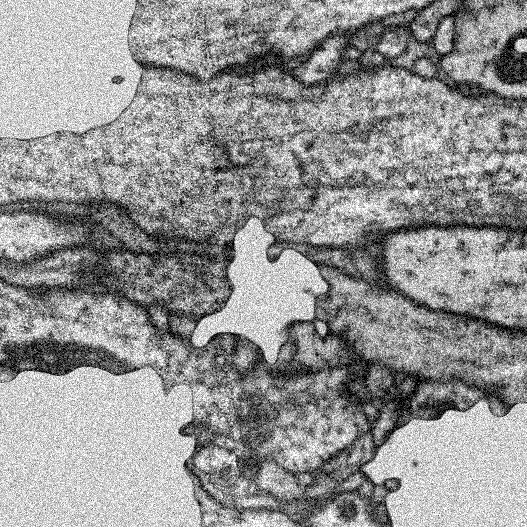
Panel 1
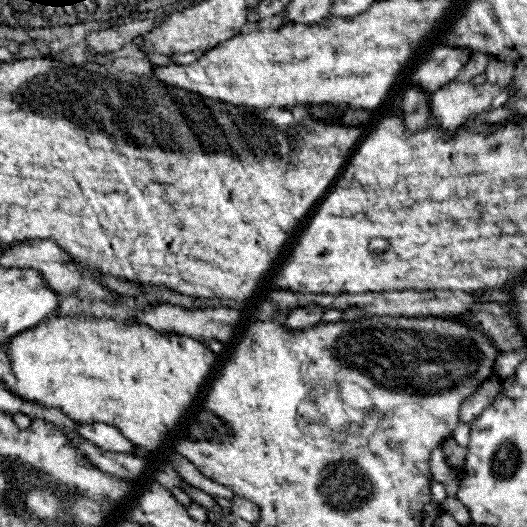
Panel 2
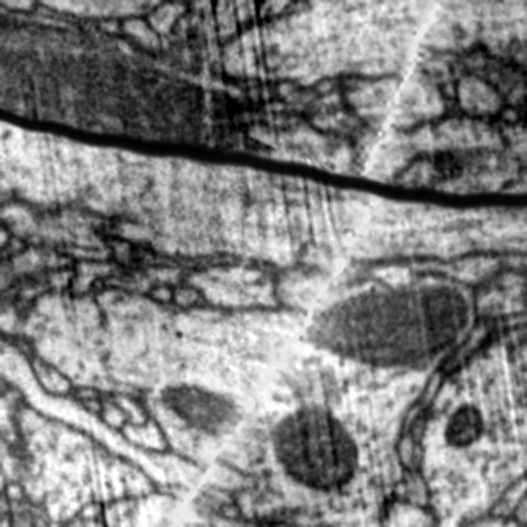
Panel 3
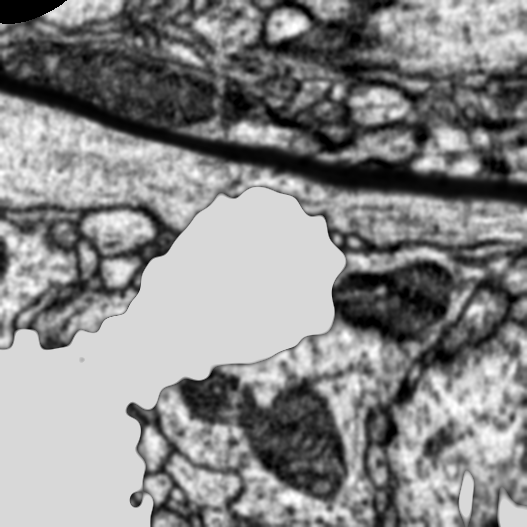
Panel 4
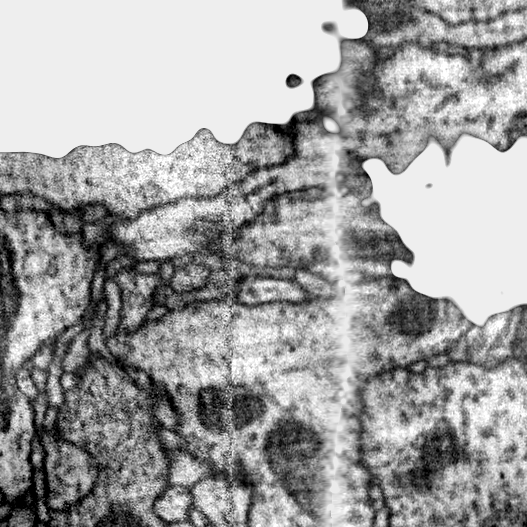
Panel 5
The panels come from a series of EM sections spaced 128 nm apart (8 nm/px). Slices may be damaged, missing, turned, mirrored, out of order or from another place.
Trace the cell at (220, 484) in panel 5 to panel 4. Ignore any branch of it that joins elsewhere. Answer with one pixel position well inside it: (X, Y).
(208, 489)

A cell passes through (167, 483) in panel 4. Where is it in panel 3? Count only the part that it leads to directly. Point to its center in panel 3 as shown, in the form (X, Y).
(125, 516)

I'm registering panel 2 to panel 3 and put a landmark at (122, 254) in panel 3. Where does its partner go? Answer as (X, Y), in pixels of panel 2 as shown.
(166, 299)

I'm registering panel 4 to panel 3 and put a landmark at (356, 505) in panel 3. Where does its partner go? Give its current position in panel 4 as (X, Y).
(340, 510)

